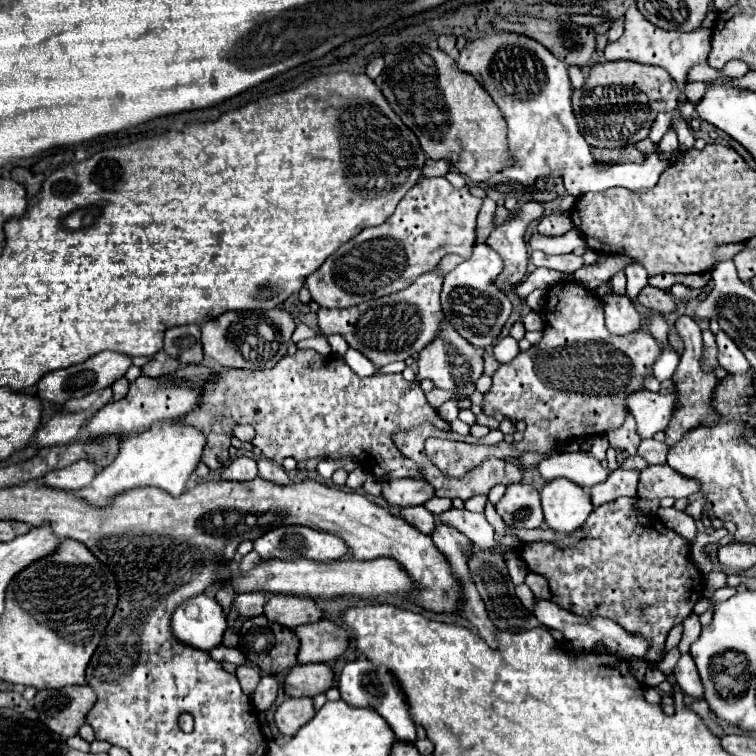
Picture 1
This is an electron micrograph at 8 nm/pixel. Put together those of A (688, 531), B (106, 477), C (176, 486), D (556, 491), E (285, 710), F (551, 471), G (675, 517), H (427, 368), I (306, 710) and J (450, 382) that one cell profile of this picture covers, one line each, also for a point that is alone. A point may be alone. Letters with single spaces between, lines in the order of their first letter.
A G
B C
D
E I
F
H J

